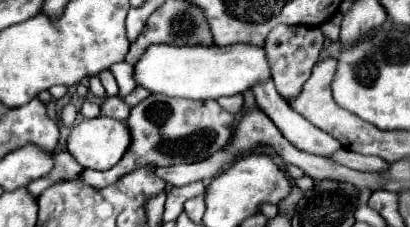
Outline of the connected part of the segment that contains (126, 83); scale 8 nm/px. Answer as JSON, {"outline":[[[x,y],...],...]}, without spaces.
{"outline":[[[118,62],[110,68],[116,76],[116,82],[118,82],[118,88],[120,88],[120,96],[128,96],[134,88],[136,88],[136,82],[132,82],[132,66],[128,62]]]}

